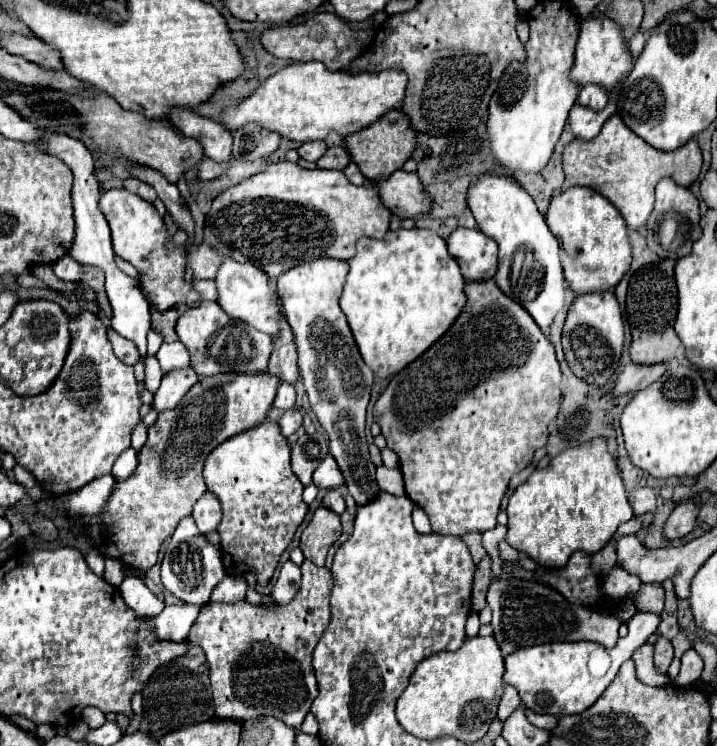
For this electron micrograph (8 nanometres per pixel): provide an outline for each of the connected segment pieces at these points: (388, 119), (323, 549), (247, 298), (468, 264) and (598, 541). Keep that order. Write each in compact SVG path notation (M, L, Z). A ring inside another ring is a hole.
M395 110L379 118L377 124L371 124L369 128L347 136L345 148L349 150L351 158L357 162L363 176L371 182L379 182L389 174L393 174L395 170L401 170L403 164L411 158L413 150L417 148L417 132L411 128L411 122L405 114L401 110Z
M319 506L309 522L309 526L301 534L301 550L307 560L315 566L325 566L325 558L329 548L341 536L341 522L339 516L329 512L327 508Z
M227 258L223 262L223 266L219 268L219 274L215 278L217 282L217 290L219 290L219 306L223 306L223 310L237 320L247 322L249 326L269 334L271 338L279 336L279 312L281 312L281 298L277 292L277 286L271 284L267 272L263 272L257 266L251 264L239 264L231 258Z
M459 226L447 240L449 254L457 258L467 282L491 280L497 272L497 242L479 230Z
M595 438L579 448L563 450L563 454L555 456L547 468L535 470L529 480L513 492L509 498L509 532L505 540L519 552L531 556L537 564L561 568L575 550L583 550L587 554L599 552L615 534L619 524L627 522L629 518L633 518L633 508L625 494L615 458L607 450L607 440Z

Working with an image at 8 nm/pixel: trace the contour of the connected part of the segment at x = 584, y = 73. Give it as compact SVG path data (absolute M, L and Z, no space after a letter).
M595 14L585 18L581 22L581 34L577 40L575 66L571 70L571 78L579 82L579 86L599 84L605 90L613 90L631 68L633 68L633 56L623 38L621 26L605 14Z

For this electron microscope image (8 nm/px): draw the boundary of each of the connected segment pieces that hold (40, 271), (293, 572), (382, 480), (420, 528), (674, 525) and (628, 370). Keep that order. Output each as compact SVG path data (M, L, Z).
M37 264L33 267L32 273L44 281L48 286L54 290L61 292L72 293L77 289L78 283L63 282L59 280L50 265L47 264Z
M291 560L285 562L281 568L281 574L279 574L279 580L273 586L273 594L271 594L273 600L277 604L291 602L299 590L299 584L301 584L301 568L295 566Z
M379 466L377 468L377 484L381 490L393 494L393 496L405 496L405 488L403 488L403 476L399 472L399 468L385 468Z
M419 506L413 508L413 524L415 524L415 530L417 530L417 532L425 532L425 534L431 532L429 518L423 508L419 508Z
M679 502L673 508L673 512L665 524L665 536L671 540L687 536L695 526L699 508L701 508L701 502Z
M629 362L625 366L625 370L621 372L617 384L615 384L615 396L627 394L627 392L639 392L643 388L647 388L649 384L653 384L655 380L659 380L667 370L667 364L649 364L649 366L641 366L641 364L633 364Z

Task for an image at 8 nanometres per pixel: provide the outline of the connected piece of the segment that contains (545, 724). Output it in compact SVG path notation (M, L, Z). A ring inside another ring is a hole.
M521 706L523 710L525 710L525 716L527 716L527 720L531 722L531 724L535 724L537 728L547 728L547 730L551 730L551 726L555 726L557 724L557 716L547 716L547 714L535 714L533 710L529 710L527 706Z

